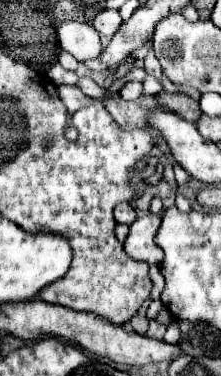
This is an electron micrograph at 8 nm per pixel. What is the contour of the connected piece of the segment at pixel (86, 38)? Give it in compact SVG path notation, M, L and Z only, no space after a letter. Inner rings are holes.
M66 21L58 27L58 41L64 51L74 55L78 61L88 61L100 57L102 45L100 35L90 23Z

